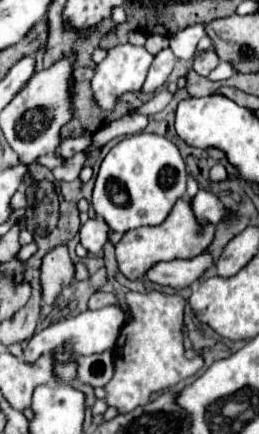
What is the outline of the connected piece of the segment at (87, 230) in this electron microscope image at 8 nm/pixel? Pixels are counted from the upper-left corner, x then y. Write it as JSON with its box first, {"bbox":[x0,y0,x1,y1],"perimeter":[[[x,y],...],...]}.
{"bbox":[79,218,109,254],"perimeter":[[[103,218],[87,220],[87,222],[81,226],[79,236],[81,236],[81,244],[85,246],[85,250],[91,252],[91,254],[97,254],[97,252],[103,248],[103,244],[107,242],[109,226],[103,222]]]}

